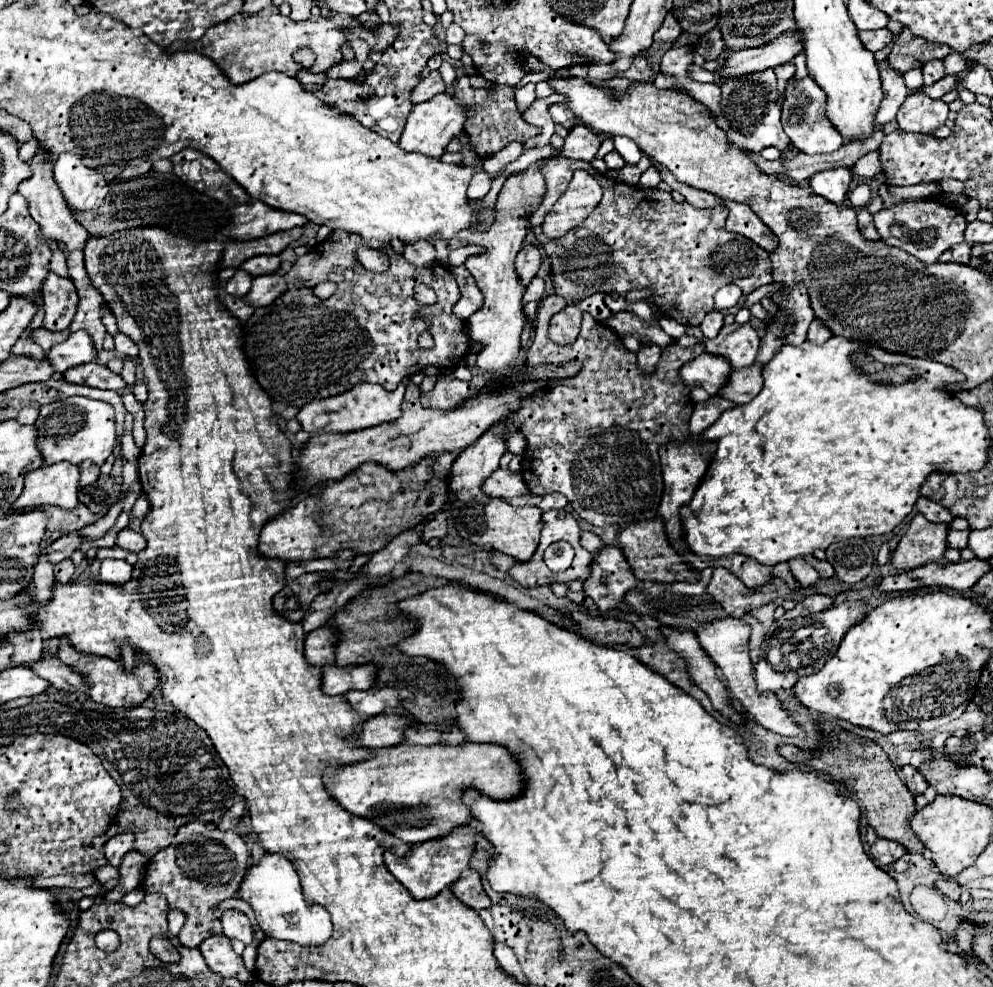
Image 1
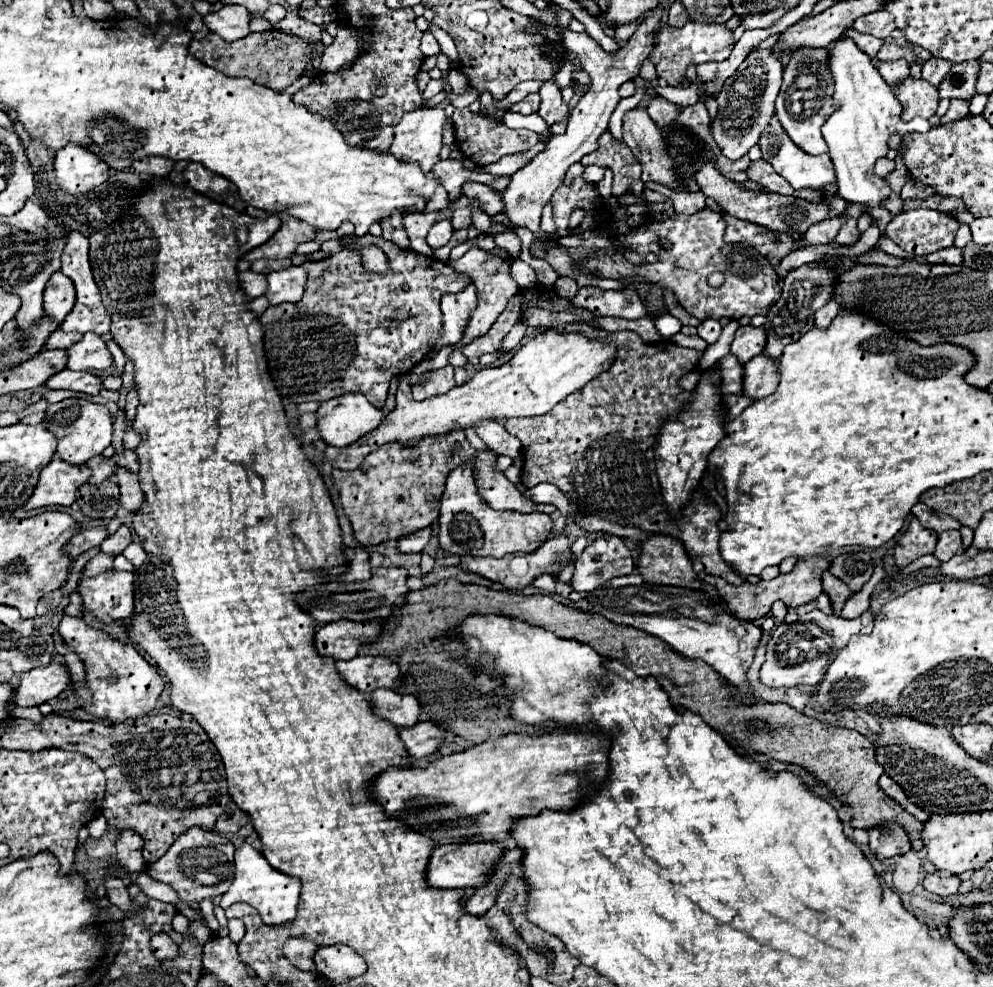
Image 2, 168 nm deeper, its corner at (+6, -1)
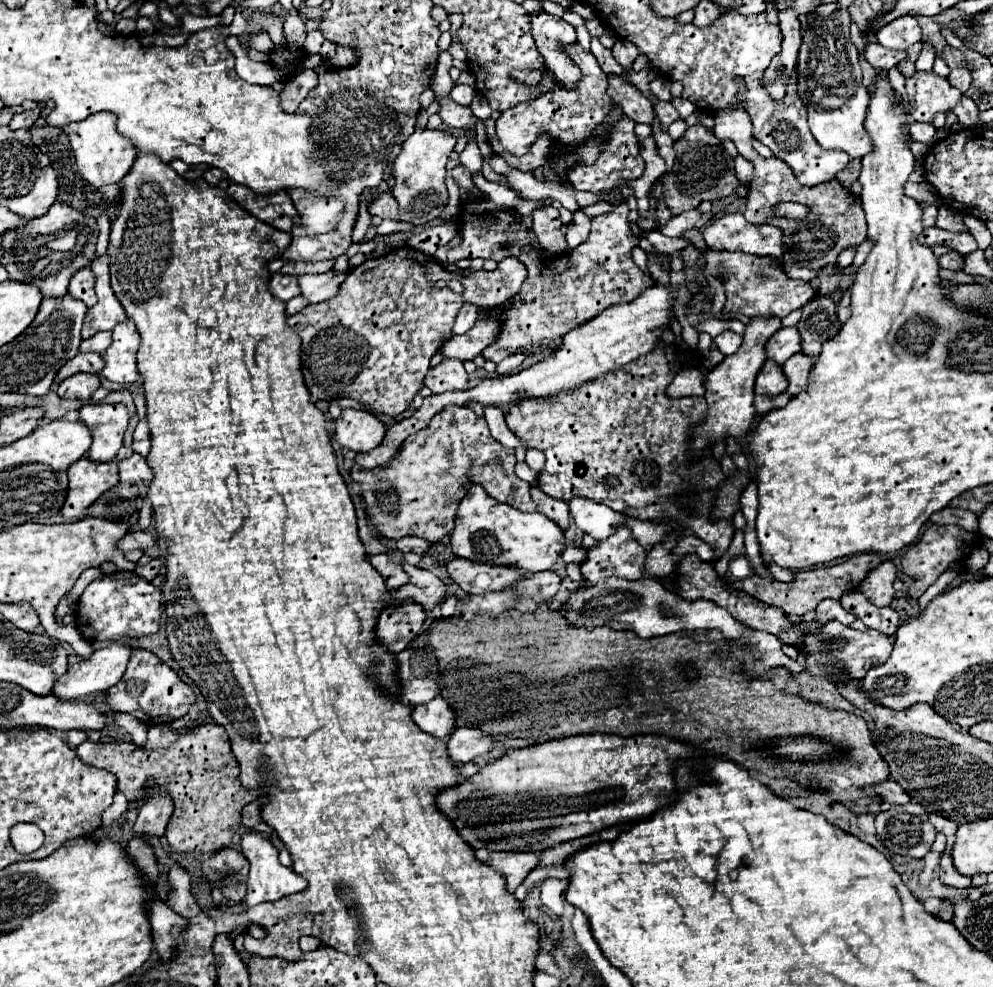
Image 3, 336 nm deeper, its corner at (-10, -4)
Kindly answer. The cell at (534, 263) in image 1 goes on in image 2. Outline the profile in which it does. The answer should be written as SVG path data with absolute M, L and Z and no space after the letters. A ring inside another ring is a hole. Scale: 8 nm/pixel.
M472 247L472 249L470 249L462 259L458 259L458 261L448 261L448 265L454 267L456 271L466 273L468 277L472 277L472 281L474 281L474 285L476 285L476 289L478 289L478 307L470 313L470 321L468 321L468 325L466 325L466 329L464 329L464 337L460 339L460 343L454 345L454 349L452 349L450 357L448 357L448 361L450 361L452 367L464 367L464 365L468 363L468 359L460 353L460 345L466 345L468 341L478 339L478 337L482 337L484 333L488 333L488 329L492 327L492 323L496 321L496 317L506 309L510 297L518 293L518 285L516 285L516 281L510 277L510 263L508 263L508 261L490 257L488 251L482 251L482 249L478 249L478 247Z

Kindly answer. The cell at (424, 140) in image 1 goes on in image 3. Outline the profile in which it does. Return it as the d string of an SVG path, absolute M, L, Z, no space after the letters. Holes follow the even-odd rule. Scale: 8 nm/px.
M416 128L414 134L404 142L404 150L394 160L394 176L396 184L392 188L394 198L400 204L400 220L412 224L428 224L438 218L448 202L448 190L444 184L446 178L446 162L454 152L456 136L448 130L432 130L432 128Z

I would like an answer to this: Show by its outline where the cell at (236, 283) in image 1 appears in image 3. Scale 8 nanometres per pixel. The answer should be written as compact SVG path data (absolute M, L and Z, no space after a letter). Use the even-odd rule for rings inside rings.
M276 272L276 274L270 276L270 280L268 280L268 290L270 290L276 298L280 298L280 300L284 300L284 302L288 302L290 298L294 298L294 296L300 294L300 288L298 288L298 284L296 284L296 276L284 276L284 274L280 274L280 272Z

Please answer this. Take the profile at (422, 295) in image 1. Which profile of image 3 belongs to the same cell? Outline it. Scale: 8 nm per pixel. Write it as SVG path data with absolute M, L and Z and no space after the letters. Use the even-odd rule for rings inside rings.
M464 304L462 308L460 308L460 312L458 312L458 316L456 316L456 322L454 322L454 334L464 334L464 332L468 332L474 324L476 324L476 320L478 320L478 306L476 304Z

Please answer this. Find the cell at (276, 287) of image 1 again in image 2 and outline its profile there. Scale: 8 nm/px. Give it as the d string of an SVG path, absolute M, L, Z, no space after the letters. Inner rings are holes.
M288 267L282 271L268 273L268 293L272 305L296 303L302 299L306 287L306 273L302 267Z

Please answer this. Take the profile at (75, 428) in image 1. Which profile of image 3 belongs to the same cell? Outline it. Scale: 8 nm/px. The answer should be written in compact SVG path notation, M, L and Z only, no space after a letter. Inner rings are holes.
M84 404L78 414L94 438L88 458L92 462L116 460L128 426L128 408L124 404Z

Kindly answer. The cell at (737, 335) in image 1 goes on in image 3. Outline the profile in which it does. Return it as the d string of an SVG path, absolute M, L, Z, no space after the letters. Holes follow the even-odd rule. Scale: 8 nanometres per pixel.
M780 328L766 342L766 354L776 364L784 364L784 360L794 356L796 352L800 352L800 336L796 328Z

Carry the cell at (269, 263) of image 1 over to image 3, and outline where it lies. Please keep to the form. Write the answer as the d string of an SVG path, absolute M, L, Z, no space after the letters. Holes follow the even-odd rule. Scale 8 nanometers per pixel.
M332 260L330 262L286 262L280 272L282 274L292 274L292 276L300 276L300 274L320 274L320 272L328 272L332 268Z

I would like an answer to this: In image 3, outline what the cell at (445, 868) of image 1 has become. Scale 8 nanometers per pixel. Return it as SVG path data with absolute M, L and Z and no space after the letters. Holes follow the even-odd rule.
M476 850L476 858L486 866L500 870L506 880L508 892L514 892L526 874L538 864L538 856L534 852L492 852L492 850Z

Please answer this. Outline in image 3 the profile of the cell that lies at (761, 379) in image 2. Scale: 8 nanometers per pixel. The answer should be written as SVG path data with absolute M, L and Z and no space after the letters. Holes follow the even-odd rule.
M794 354L792 358L788 358L782 364L784 376L788 380L788 388L786 388L788 394L798 394L806 388L810 368L812 368L812 358L808 358L804 354Z

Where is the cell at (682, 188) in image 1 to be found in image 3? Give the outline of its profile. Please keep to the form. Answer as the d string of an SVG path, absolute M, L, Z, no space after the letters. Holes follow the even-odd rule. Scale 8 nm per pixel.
M610 76L610 84L608 84L608 96L622 106L624 114L634 120L634 122L644 122L650 124L654 122L654 108L652 102L638 90L634 88L630 82L622 80L620 76Z

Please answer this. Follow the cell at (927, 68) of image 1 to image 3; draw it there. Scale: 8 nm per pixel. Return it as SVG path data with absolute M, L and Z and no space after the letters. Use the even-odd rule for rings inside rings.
M958 66L958 68L954 68L950 74L948 74L948 82L954 86L954 88L958 88L962 94L968 90L968 86L970 86L970 72L968 72L968 68L964 68L964 66Z

